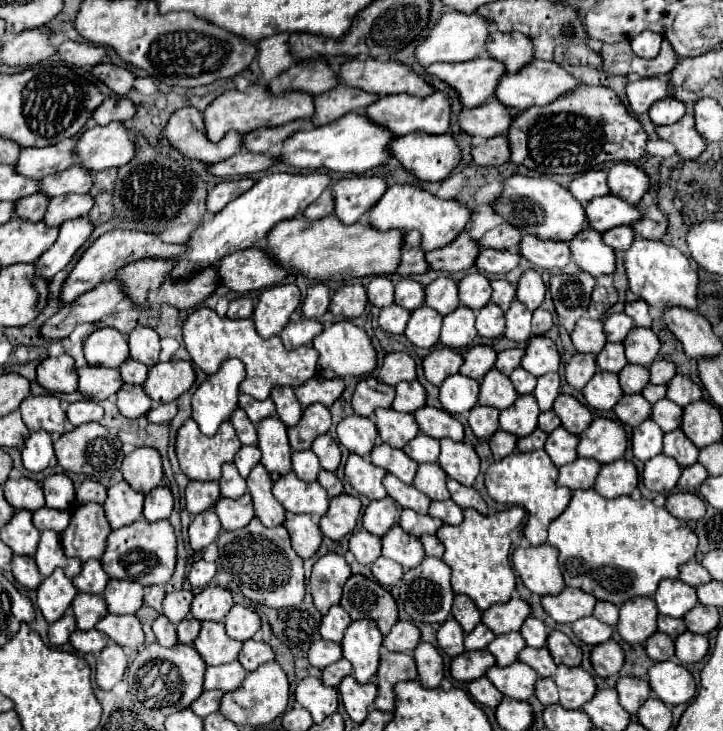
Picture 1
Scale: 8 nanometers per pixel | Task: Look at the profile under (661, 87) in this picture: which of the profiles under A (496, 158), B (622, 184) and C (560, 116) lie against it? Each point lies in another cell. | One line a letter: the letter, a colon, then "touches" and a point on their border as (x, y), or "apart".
A: apart
B: apart
C: touches (632, 112)

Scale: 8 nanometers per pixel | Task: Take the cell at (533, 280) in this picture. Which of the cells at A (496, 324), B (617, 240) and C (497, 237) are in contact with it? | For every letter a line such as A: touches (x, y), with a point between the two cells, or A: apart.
A: apart
B: apart
C: apart

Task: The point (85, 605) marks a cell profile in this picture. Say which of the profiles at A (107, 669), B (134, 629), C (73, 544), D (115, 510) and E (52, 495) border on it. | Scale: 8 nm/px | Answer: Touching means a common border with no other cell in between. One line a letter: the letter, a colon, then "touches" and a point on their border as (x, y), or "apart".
A: apart
B: touches (101, 619)
C: apart
D: apart
E: apart

